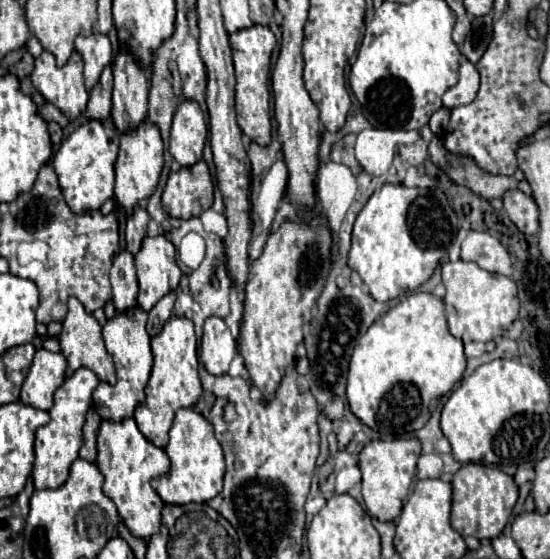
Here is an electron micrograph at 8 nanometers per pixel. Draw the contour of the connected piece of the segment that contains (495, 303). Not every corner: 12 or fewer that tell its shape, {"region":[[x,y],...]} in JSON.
{"region":[[442,264],[448,326],[488,342],[518,318],[508,276]]}

